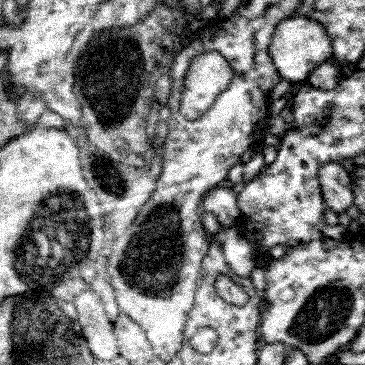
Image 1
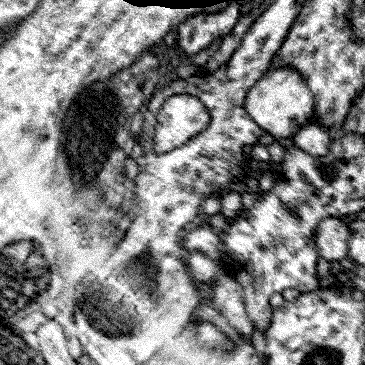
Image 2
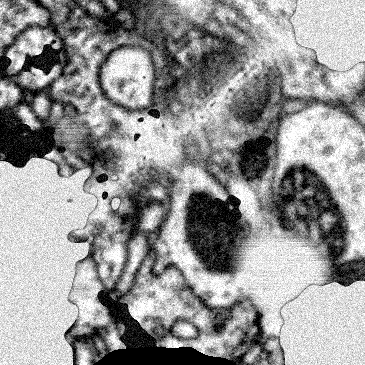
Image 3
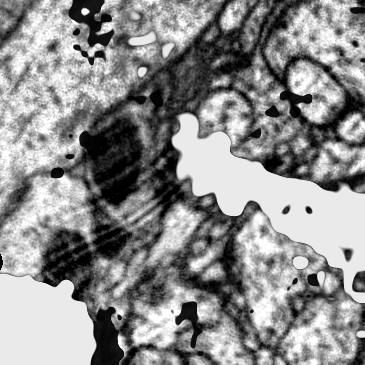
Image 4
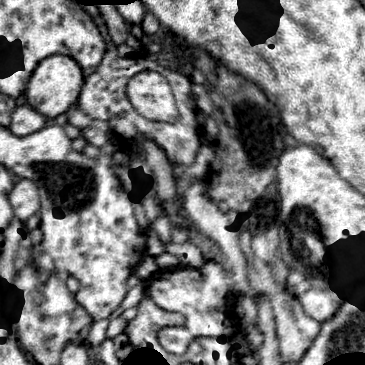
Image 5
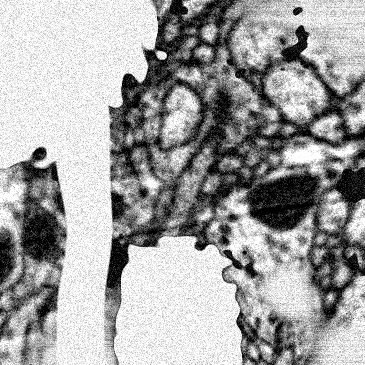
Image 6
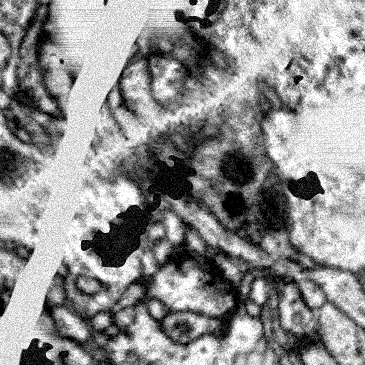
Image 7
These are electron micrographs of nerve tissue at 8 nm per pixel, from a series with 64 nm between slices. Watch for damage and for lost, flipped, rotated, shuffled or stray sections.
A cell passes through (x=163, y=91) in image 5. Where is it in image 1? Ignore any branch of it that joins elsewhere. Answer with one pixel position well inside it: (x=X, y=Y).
(x=210, y=74)

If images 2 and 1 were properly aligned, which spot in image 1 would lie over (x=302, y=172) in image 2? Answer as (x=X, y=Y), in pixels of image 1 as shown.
(x=308, y=112)

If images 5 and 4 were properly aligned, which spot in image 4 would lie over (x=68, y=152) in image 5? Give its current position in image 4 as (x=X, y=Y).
(x=312, y=173)

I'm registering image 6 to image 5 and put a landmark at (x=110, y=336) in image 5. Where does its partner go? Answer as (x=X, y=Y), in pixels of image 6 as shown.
(x=258, y=362)

